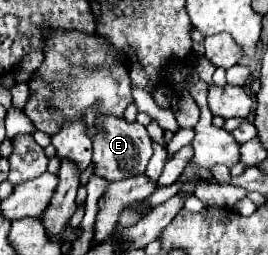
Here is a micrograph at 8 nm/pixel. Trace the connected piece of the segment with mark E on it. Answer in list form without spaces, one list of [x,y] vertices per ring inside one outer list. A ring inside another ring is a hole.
[[[96,115],[94,129],[98,131],[92,137],[94,143],[94,173],[100,177],[106,177],[108,181],[122,181],[126,177],[138,175],[146,171],[146,165],[152,157],[152,141],[146,131],[146,127],[134,123],[128,123],[124,117],[114,117],[114,115]]]

